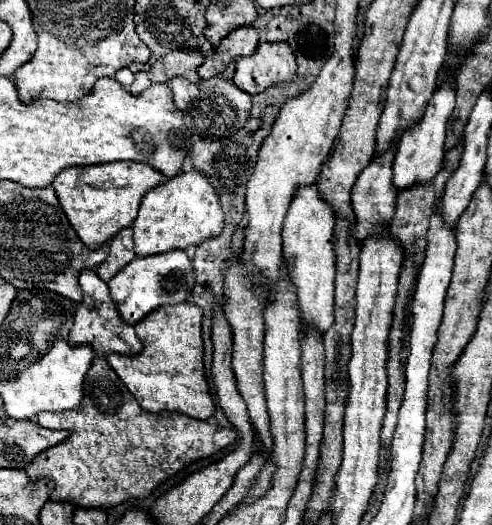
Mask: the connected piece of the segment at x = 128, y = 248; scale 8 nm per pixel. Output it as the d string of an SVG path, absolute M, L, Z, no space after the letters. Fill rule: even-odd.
M123 228L121 232L117 232L113 236L113 240L111 240L111 252L97 266L95 272L99 276L103 276L103 280L109 280L111 276L115 276L115 272L119 272L133 258L135 258L135 252L133 252L133 230L131 228Z

